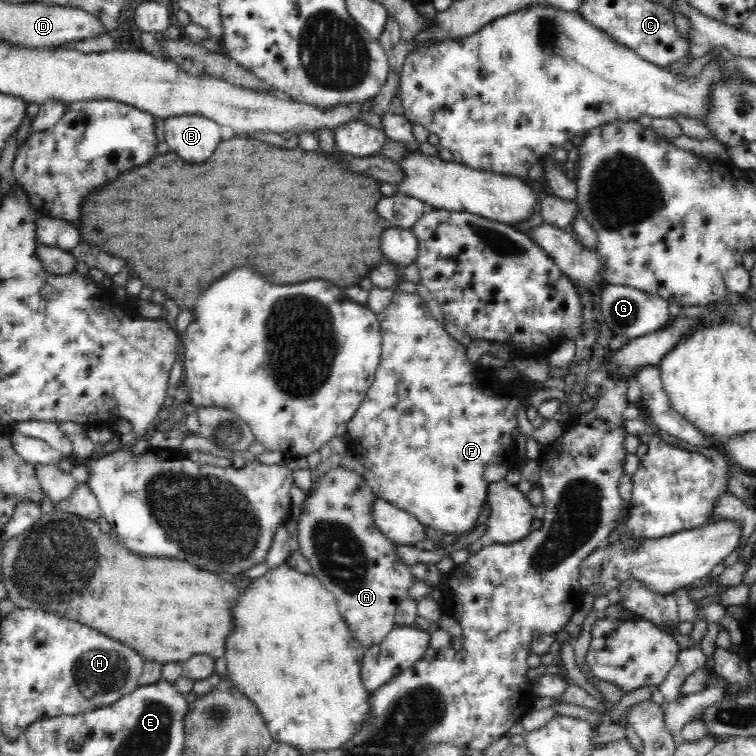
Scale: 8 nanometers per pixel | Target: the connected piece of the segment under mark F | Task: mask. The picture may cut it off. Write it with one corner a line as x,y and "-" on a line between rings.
417,292
396,293
390,304
376,316
382,338
381,362
375,374
373,384
366,392
362,404
360,404
348,423
346,432
350,436
348,449
364,466
362,475
378,499
385,500
405,510
408,514
415,516
422,524
433,527
437,532
447,534
468,532
474,526
480,510
486,503
486,488
488,488
488,485
504,479
508,470
516,468
517,455
514,449
514,434
517,426
517,411
519,407
524,407
525,410
531,412
531,414
533,413
530,407
530,398
540,389
541,385
532,383
532,381
528,382
520,377
514,382
503,383
497,376
494,376
493,370
486,370
478,362
472,362
466,357
467,347
464,347
462,343
451,337
444,329
443,323
440,323
430,315
429,308

